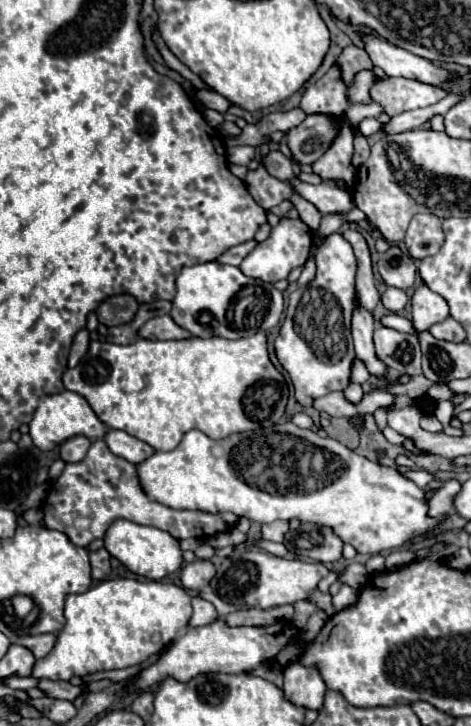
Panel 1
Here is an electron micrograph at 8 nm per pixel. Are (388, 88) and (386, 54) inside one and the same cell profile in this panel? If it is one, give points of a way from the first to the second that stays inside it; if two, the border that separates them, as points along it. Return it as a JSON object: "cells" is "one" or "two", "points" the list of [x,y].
{"cells":"two","points":[[385,76],[406,77],[407,79],[415,79],[415,81],[422,81],[423,83],[428,83],[431,85],[447,85]]}

